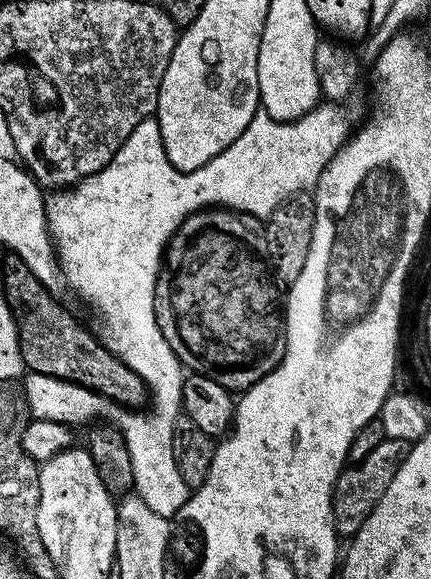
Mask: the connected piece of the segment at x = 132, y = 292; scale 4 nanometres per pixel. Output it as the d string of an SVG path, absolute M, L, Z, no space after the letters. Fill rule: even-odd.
M325 102L306 116L290 121L276 120L264 110L259 110L253 115L253 121L247 126L247 130L243 130L243 134L239 134L239 138L235 138L235 142L231 142L227 150L223 150L215 158L211 158L211 162L199 166L199 170L194 172L181 172L171 166L161 141L157 121L150 118L139 122L135 130L131 130L123 146L119 146L115 158L107 166L103 166L103 170L78 180L68 190L53 190L45 197L45 217L49 223L49 235L53 237L57 263L61 266L64 283L68 287L70 284L97 311L97 316L101 319L101 343L131 370L135 370L139 378L143 378L151 404L153 400L153 412L125 409L82 384L29 372L24 380L26 379L25 400L31 412L30 417L41 421L59 422L72 428L78 427L77 424L89 424L101 419L120 428L127 442L127 450L131 454L135 495L143 498L143 502L147 502L147 506L151 506L155 514L176 517L191 495L189 484L183 482L175 466L173 453L173 424L183 412L183 365L171 350L171 346L167 346L167 338L163 338L159 322L155 318L155 282L157 275L161 273L169 240L176 234L177 227L195 212L220 206L242 213L246 217L268 218L290 198L316 189L323 170L351 132L344 114L337 108L340 107Z

